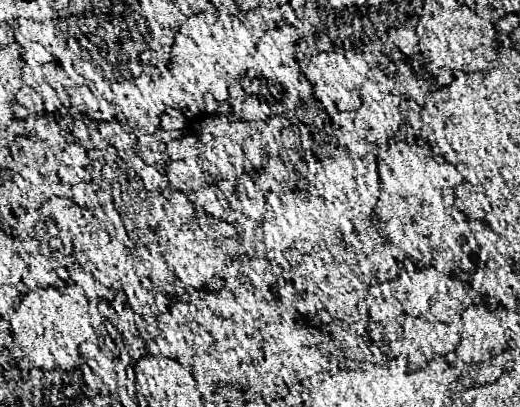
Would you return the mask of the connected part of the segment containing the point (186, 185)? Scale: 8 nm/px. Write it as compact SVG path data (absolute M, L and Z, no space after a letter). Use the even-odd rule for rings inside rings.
M197 158L171 160L165 166L165 178L173 190L181 192L197 192L207 182Z

